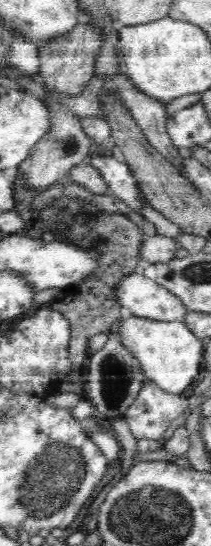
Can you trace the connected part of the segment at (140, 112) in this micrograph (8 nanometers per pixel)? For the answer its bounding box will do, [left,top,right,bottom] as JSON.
[106,75,193,186]

